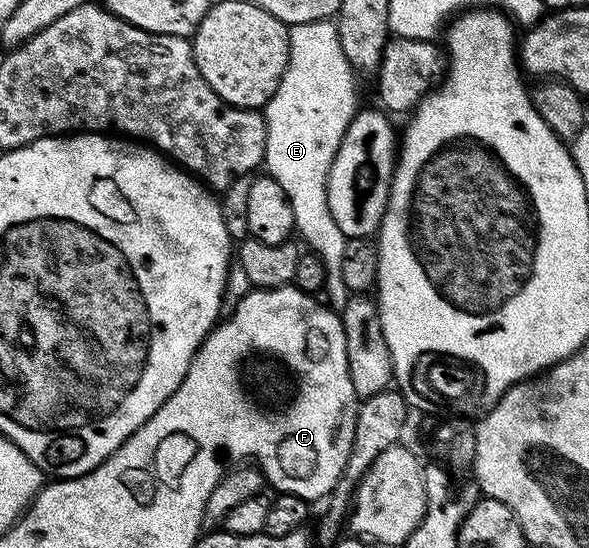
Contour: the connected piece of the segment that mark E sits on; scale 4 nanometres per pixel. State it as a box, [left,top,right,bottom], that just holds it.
[263,21,361,264]

